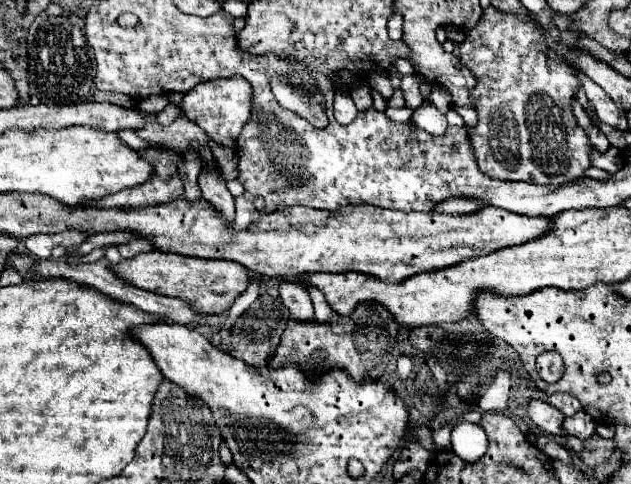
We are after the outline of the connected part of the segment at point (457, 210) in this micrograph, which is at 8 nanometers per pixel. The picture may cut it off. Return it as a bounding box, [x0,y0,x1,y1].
[435,197,483,215]

